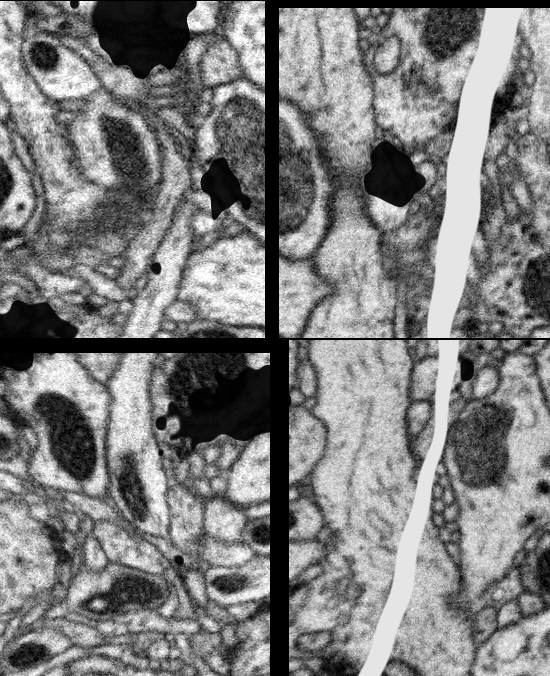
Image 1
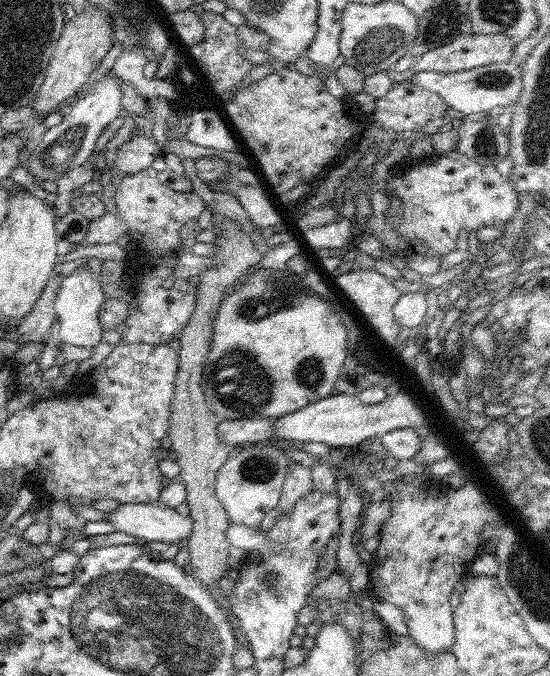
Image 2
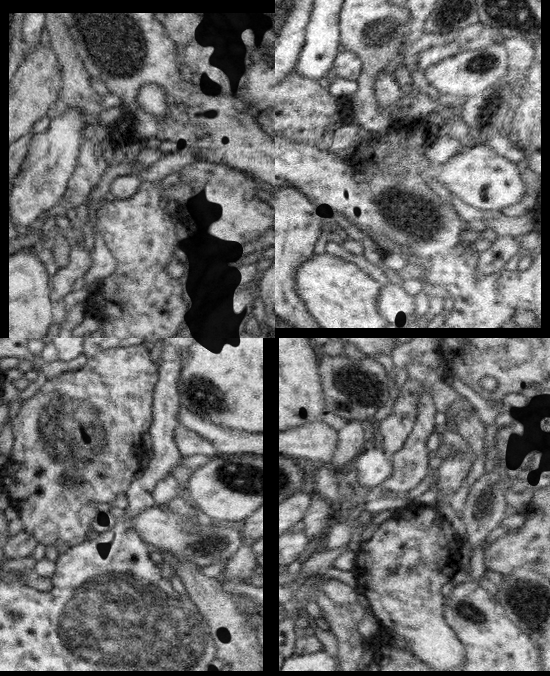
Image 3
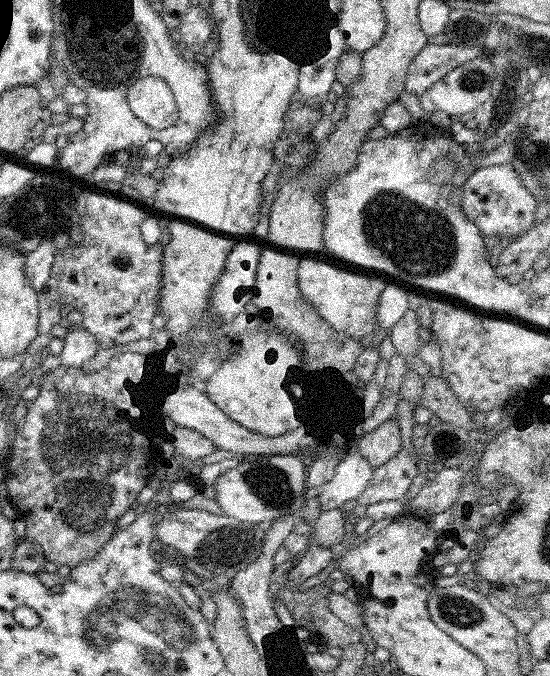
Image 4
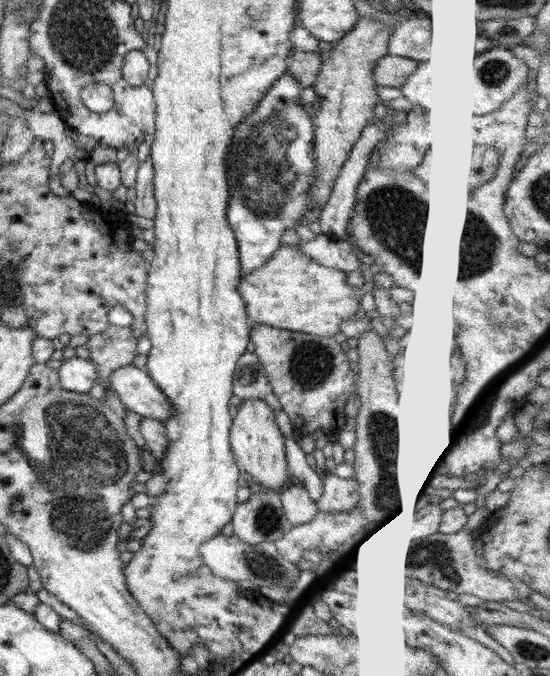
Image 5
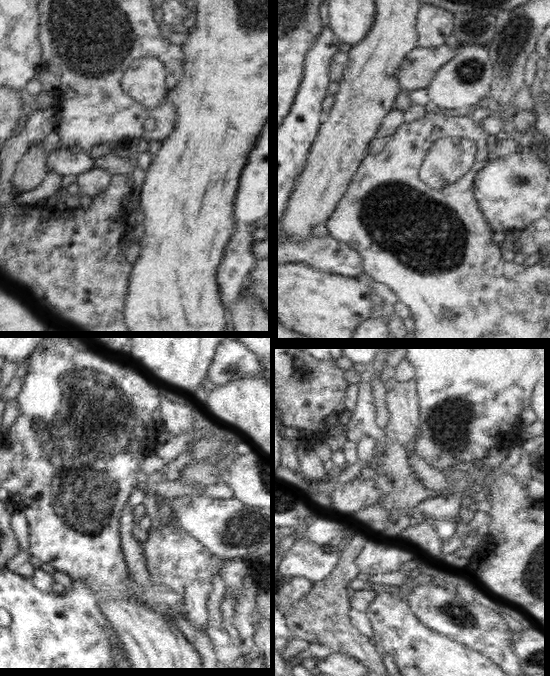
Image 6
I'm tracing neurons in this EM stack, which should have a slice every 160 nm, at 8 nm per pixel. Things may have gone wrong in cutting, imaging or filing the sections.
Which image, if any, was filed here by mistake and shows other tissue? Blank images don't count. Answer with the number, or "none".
none

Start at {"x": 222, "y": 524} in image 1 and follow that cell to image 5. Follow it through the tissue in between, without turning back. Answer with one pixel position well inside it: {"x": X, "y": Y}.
{"x": 297, "y": 505}

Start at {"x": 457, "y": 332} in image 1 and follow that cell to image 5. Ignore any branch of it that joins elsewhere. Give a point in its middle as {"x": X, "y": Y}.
{"x": 115, "y": 348}

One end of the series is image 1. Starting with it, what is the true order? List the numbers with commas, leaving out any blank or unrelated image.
1, 5, 6, 4, 3, 2

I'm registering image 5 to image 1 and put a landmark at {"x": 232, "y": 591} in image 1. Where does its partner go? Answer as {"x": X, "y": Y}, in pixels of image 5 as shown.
{"x": 288, "y": 586}

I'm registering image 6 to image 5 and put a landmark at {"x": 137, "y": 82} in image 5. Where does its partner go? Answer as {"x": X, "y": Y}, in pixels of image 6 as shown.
{"x": 148, "y": 79}

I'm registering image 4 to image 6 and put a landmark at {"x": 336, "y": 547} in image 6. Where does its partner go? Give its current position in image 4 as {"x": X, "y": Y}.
{"x": 333, "y": 549}

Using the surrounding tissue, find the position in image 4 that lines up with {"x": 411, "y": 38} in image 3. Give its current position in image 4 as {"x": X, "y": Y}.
{"x": 418, "y": 49}

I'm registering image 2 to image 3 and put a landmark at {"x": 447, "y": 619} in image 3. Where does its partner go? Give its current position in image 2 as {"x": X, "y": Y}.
{"x": 450, "y": 615}

